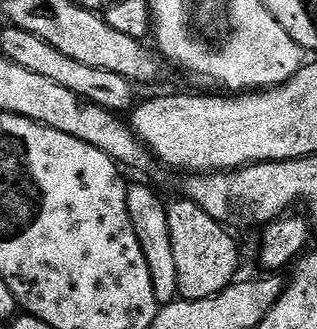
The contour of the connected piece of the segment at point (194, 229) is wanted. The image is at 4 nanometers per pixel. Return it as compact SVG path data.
M178 198L178 202L170 201L167 206L175 273L179 275L177 292L184 300L203 300L233 285L238 277L237 265L241 258L237 255L236 240L225 231L226 227L222 223L207 216L207 212L203 212L203 208L199 208L199 204L195 204L190 198Z

